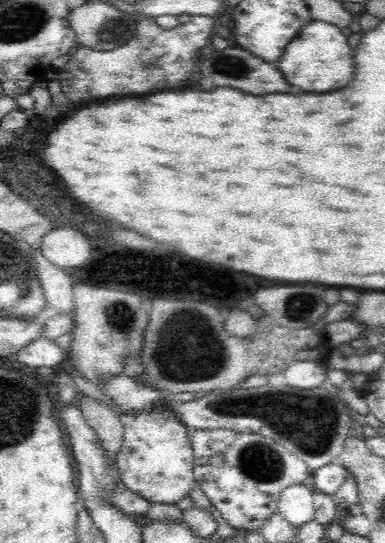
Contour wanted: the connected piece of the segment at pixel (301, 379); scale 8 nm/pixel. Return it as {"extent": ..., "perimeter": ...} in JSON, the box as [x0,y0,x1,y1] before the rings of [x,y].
{"extent":[283,361,327,389],"perimeter":[[[293,361],[283,373],[290,387],[317,389],[327,385],[327,372],[327,367],[318,362]]]}

